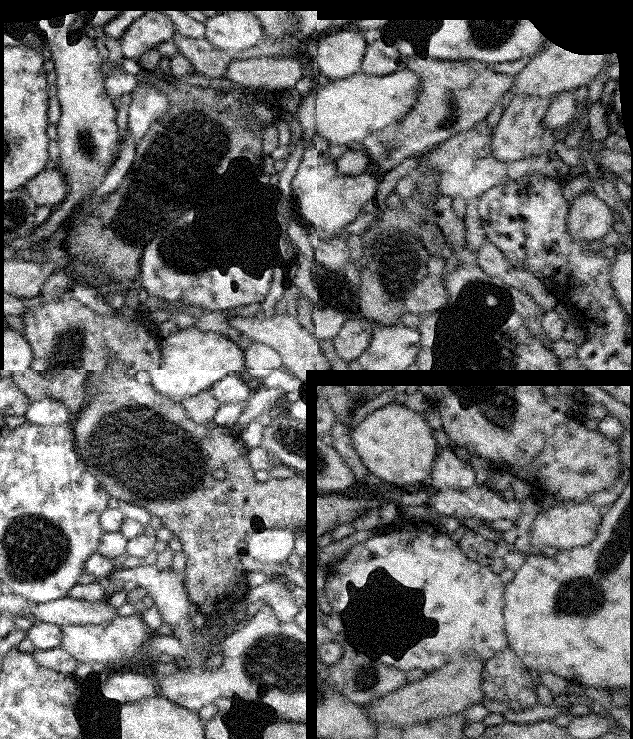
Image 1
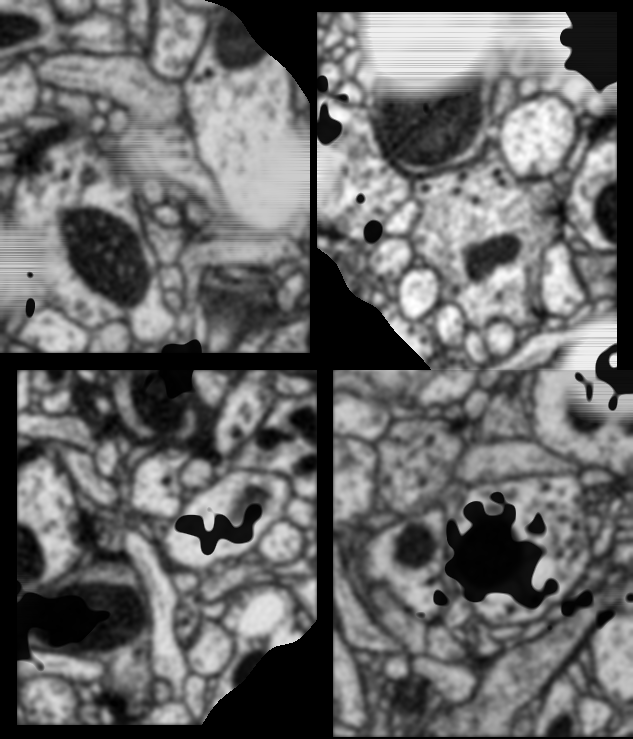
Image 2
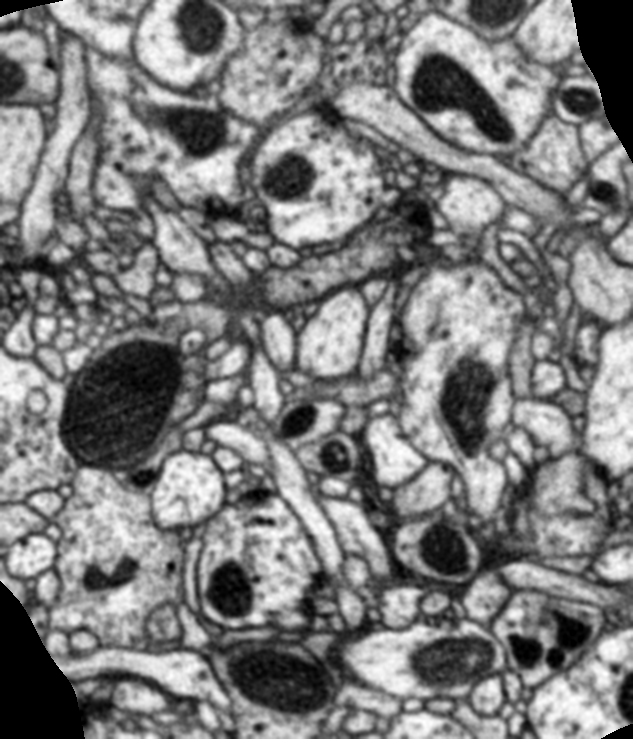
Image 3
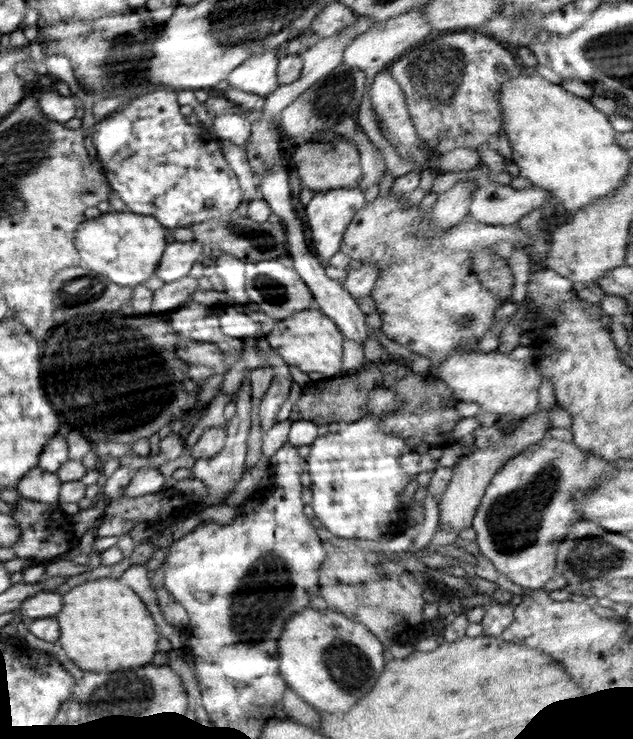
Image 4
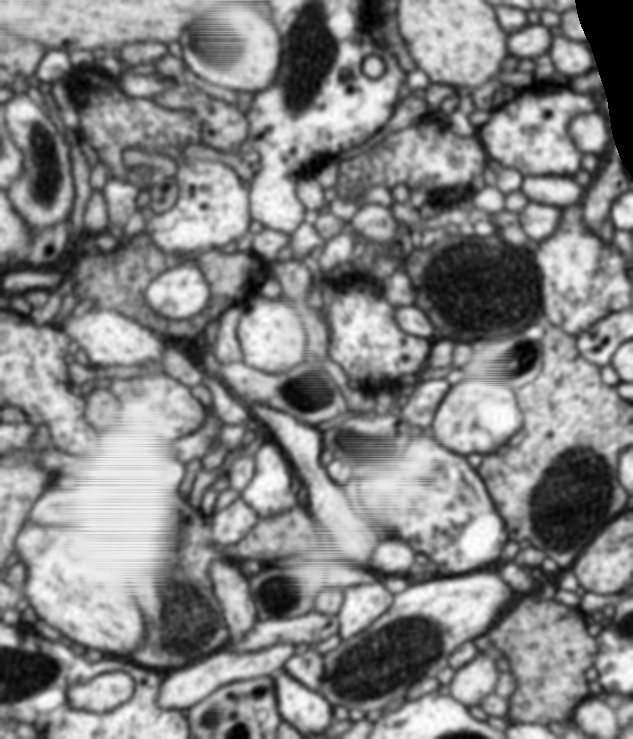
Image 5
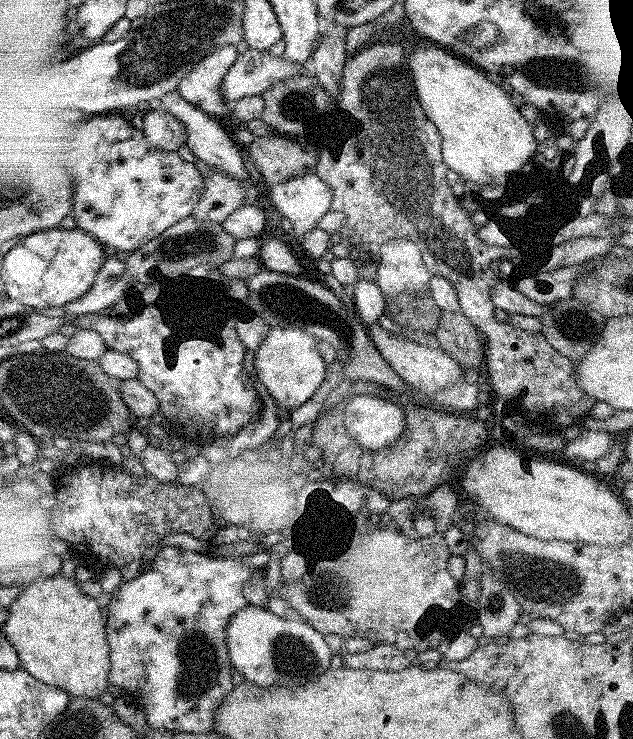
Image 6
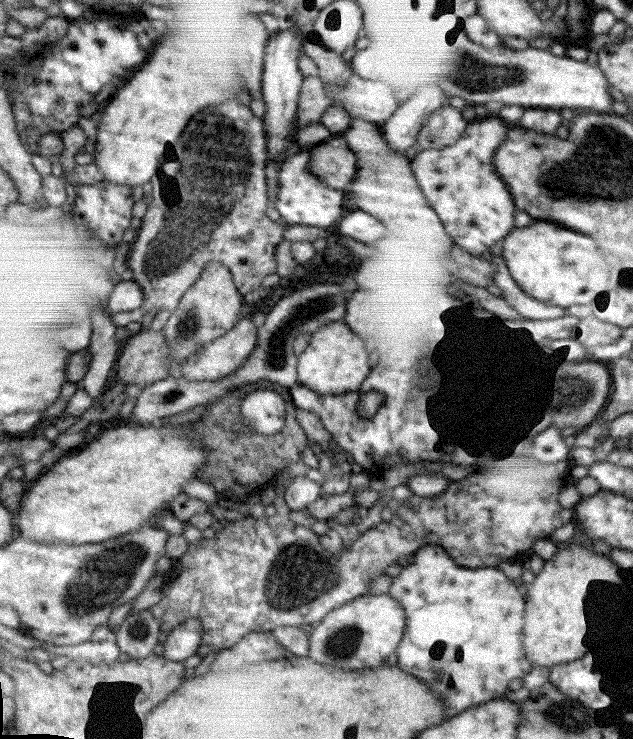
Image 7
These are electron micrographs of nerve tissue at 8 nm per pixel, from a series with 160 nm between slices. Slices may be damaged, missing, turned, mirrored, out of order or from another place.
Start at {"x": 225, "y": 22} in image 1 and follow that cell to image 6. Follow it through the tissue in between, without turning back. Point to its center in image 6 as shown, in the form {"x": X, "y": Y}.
{"x": 96, "y": 17}

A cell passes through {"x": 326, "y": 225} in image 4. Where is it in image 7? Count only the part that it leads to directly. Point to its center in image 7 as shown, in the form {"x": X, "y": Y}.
{"x": 304, "y": 202}

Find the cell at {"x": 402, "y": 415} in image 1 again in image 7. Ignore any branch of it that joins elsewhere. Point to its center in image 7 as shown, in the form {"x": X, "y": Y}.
{"x": 336, "y": 360}

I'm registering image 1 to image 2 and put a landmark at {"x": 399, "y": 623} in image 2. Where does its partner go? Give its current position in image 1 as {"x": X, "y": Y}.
{"x": 270, "y": 631}

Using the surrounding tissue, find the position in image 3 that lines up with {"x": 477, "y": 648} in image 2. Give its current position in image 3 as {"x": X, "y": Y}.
{"x": 232, "y": 253}

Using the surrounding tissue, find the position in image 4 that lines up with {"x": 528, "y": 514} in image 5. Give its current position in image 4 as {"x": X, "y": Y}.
{"x": 69, "y": 147}

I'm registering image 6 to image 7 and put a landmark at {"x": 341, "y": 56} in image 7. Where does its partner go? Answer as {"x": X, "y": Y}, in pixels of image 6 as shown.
{"x": 248, "y": 41}

